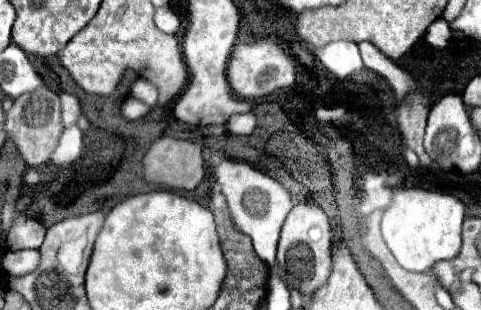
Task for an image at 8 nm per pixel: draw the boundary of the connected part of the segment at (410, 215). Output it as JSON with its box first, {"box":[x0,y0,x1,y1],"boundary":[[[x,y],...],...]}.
{"box":[383,189,465,273],"boundary":[[[397,189],[391,207],[383,215],[383,239],[403,269],[423,273],[437,261],[453,259],[459,253],[463,219],[465,205],[453,195],[425,189]]]}

